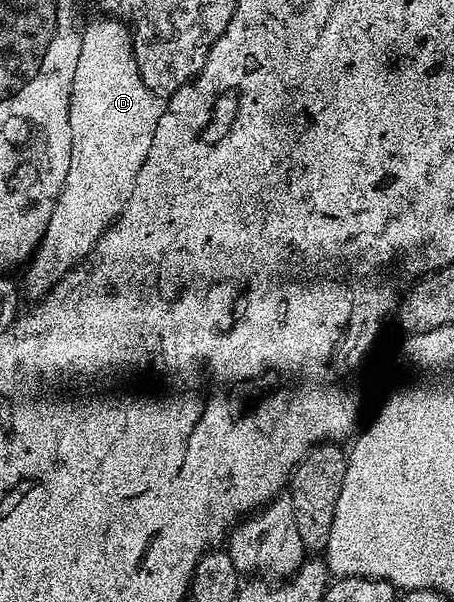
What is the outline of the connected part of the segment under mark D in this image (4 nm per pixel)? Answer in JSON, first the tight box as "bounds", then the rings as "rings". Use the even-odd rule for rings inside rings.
{"bounds":[22,18,165,301],"rings":[[[99,18],[88,28],[83,28],[80,36],[78,69],[74,69],[70,97],[70,169],[58,193],[54,213],[50,213],[50,225],[46,225],[46,233],[23,272],[22,291],[32,301],[43,299],[58,281],[62,281],[62,277],[66,277],[66,273],[87,259],[96,242],[104,236],[104,230],[120,216],[134,189],[134,181],[138,181],[138,169],[142,169],[142,161],[146,161],[146,153],[150,153],[154,129],[158,129],[158,121],[164,112],[165,100],[150,90],[138,73],[127,26],[118,19]]]}

